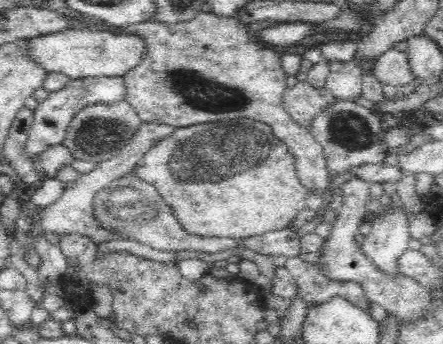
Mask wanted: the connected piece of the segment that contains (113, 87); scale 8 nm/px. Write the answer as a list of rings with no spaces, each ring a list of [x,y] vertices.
[[[96,76],[80,79],[71,79],[64,89],[54,91],[35,109],[35,119],[29,131],[29,141],[25,147],[27,157],[32,159],[44,154],[49,147],[60,145],[66,140],[66,133],[74,117],[88,105],[94,103],[116,103],[124,101],[126,97],[126,84],[122,76]]]

